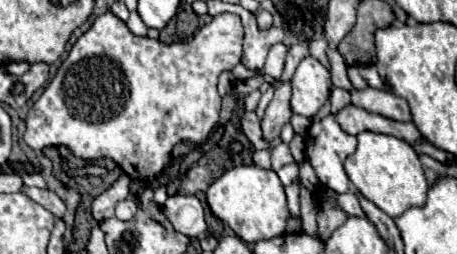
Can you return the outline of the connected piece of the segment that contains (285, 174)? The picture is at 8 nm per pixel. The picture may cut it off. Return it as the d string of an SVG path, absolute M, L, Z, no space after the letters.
M293 162L293 164L283 166L283 168L277 172L277 176L279 176L279 178L281 178L281 182L283 182L283 186L291 184L291 182L297 178L297 170L299 170L299 166Z

